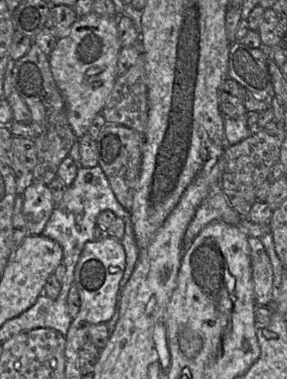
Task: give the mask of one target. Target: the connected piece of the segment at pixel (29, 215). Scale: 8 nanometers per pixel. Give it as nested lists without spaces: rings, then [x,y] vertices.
[[[28,180],[23,193],[23,215],[28,235],[41,235],[56,204],[47,185]]]

